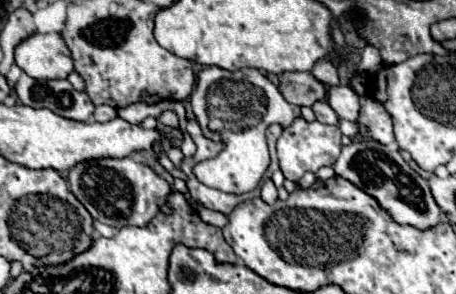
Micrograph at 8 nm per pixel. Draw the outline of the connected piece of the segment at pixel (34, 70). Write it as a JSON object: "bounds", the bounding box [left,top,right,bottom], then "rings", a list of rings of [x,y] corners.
{"bounds":[16,33,74,79],"rings":[[[34,33],[16,49],[16,65],[32,79],[66,79],[74,73],[74,59],[60,33]]]}

